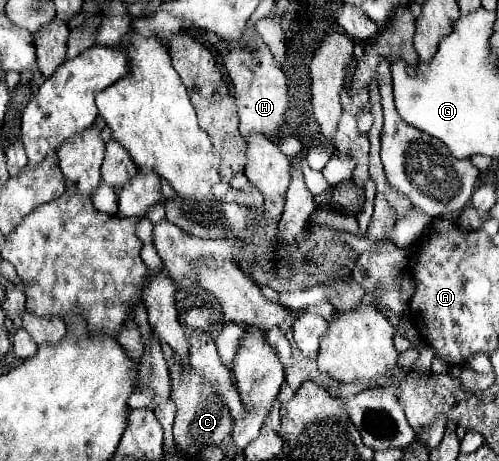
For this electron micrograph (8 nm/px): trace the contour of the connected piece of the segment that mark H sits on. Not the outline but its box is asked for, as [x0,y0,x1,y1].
[223,27,289,137]

